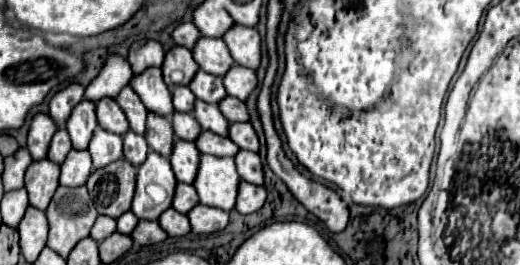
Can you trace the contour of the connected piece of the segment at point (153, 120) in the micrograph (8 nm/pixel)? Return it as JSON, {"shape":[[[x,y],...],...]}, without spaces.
{"shape":[[[150,111],[148,121],[146,121],[146,135],[144,137],[146,137],[150,149],[160,153],[162,157],[168,157],[172,153],[174,131],[172,131],[172,123],[170,123],[168,117],[162,117],[162,115]]]}

